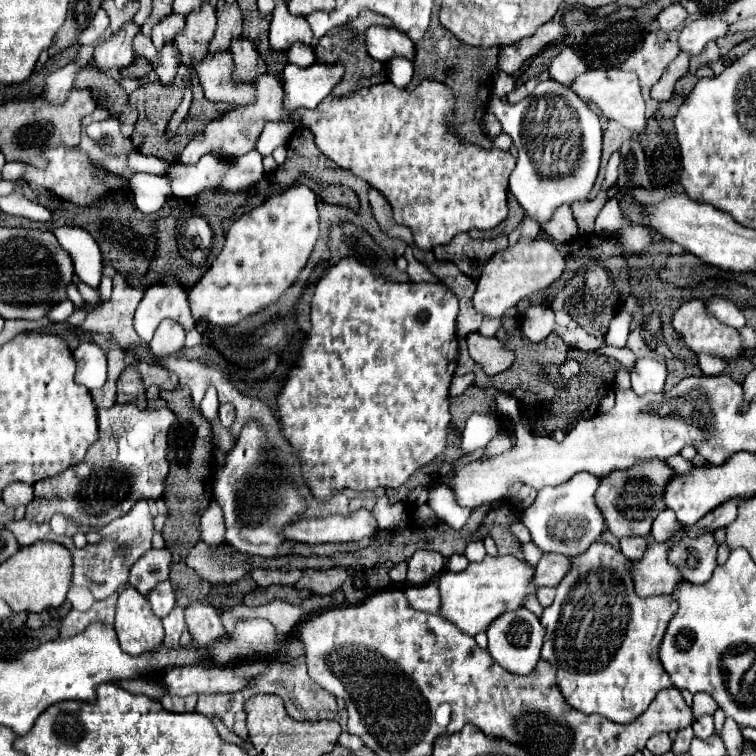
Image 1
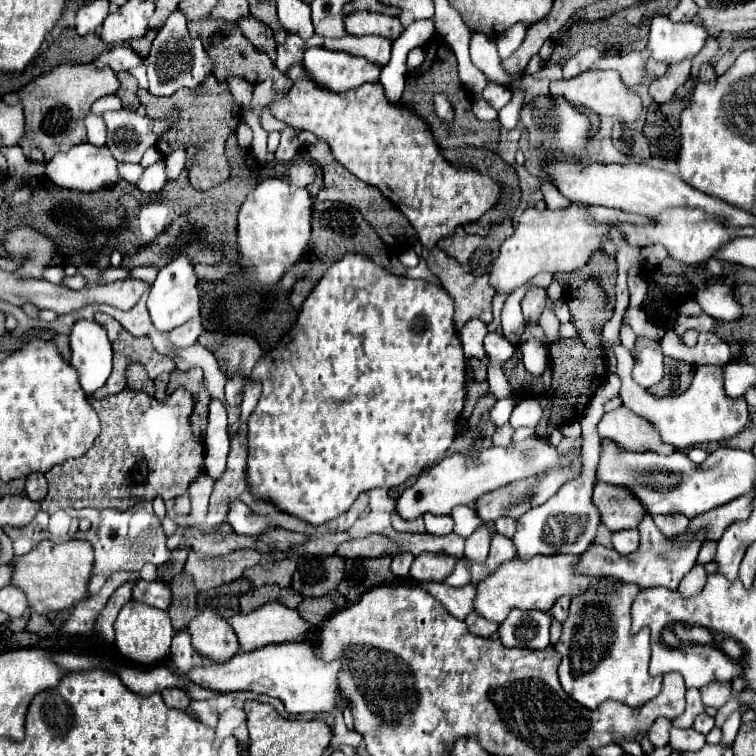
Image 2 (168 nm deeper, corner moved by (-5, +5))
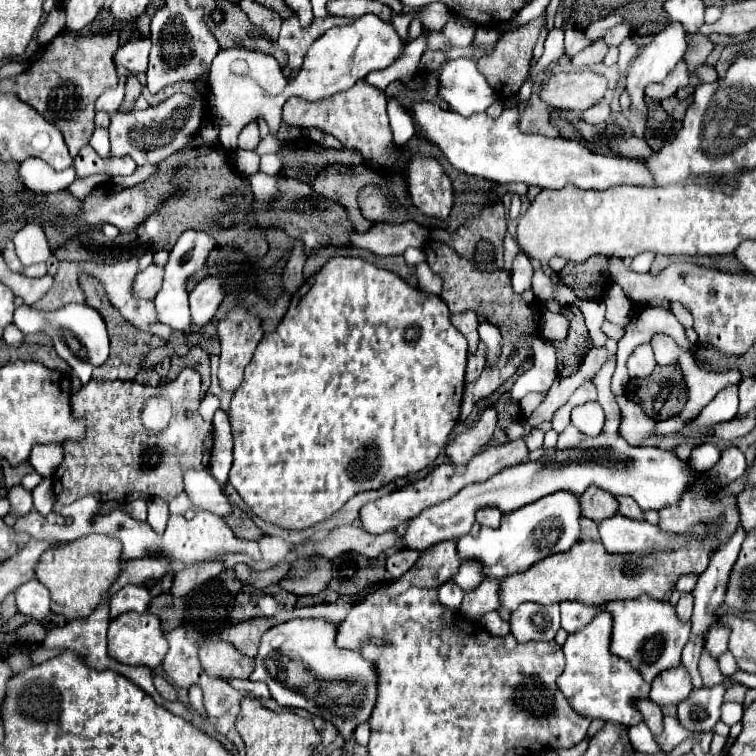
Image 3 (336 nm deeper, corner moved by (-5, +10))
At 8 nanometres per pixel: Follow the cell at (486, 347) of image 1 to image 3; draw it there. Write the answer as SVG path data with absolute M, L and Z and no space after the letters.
M461 312L461 314L453 314L451 316L451 324L467 338L469 342L469 352L477 350L479 344L479 334L477 334L477 314L475 312Z

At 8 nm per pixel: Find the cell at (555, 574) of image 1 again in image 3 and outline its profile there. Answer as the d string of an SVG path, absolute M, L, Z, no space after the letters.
M617 496L617 502L619 502L619 514L623 514L627 518L643 520L643 510L637 506L637 502L633 502L633 498L629 498L629 496Z

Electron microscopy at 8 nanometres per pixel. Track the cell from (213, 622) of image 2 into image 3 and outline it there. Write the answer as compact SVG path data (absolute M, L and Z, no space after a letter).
M223 640L203 642L199 658L203 670L215 678L249 678L249 672L253 672L253 658L239 654L229 642Z

